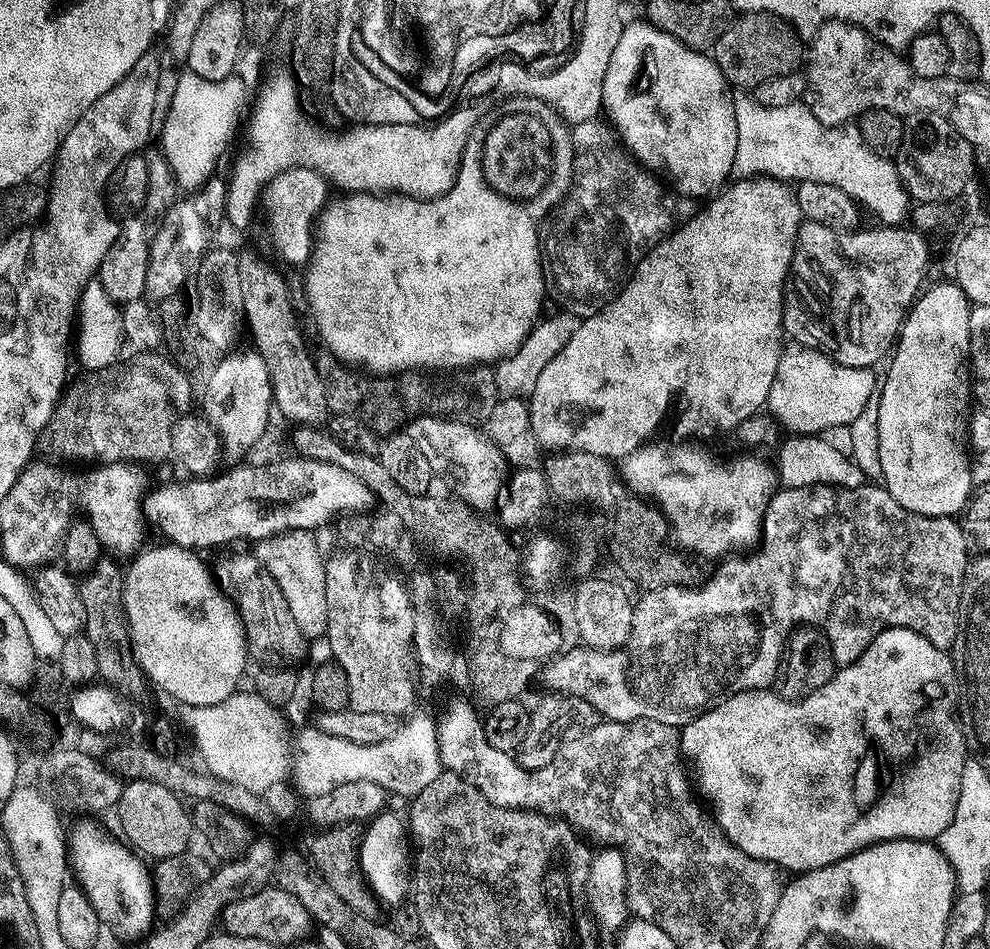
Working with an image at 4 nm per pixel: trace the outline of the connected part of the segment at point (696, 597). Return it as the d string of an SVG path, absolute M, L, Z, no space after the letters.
M865 482L859 488L836 488L832 484L802 488L781 487L769 501L768 511L764 514L762 539L755 550L721 559L716 580L710 581L708 585L705 583L701 588L666 586L666 590L644 592L641 600L637 599L632 609L632 636L623 650L599 652L596 648L579 646L580 648L574 649L573 652L565 651L543 669L542 679L544 678L552 687L549 689L553 693L577 696L590 702L590 706L594 706L594 710L605 721L629 724L631 720L653 720L663 724L683 726L689 724L696 716L707 712L709 708L730 699L734 694L771 689L781 671L789 639L797 626L819 626L827 636L836 663L840 666L854 663L868 649L872 639L885 632L887 628L909 628L922 634L930 642L934 642L934 646L945 650L951 649L960 625L960 595L970 559L970 545L967 536L964 535L963 527L950 516L914 514L898 506L898 502L894 502L887 488L883 486L875 488L872 484L875 483Z

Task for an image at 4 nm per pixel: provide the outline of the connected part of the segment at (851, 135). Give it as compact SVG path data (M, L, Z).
M740 90L732 97L734 118L738 122L738 150L734 154L732 176L747 178L750 176L772 176L785 182L826 182L826 186L838 186L850 198L860 205L865 213L873 212L879 223L884 226L900 226L909 219L910 197L900 181L895 163L889 157L874 154L862 138L859 127L841 126L827 128L808 109L807 103L801 102L790 106L762 106L747 91Z

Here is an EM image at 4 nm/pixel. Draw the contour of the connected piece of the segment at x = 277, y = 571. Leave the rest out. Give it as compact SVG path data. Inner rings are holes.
M293 530L279 532L254 544L254 555L262 562L262 566L266 566L266 570L270 570L274 582L278 582L282 598L286 598L286 606L290 606L290 614L294 614L294 622L305 638L323 637L328 631L325 557L320 556L320 548L312 536L315 535L308 530Z

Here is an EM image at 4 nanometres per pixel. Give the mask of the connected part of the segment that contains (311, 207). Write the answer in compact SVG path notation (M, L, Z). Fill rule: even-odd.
M287 168L264 185L258 204L264 207L264 220L272 235L272 244L277 254L285 260L285 265L307 265L312 256L314 221L330 199L328 188L329 181L309 168Z

